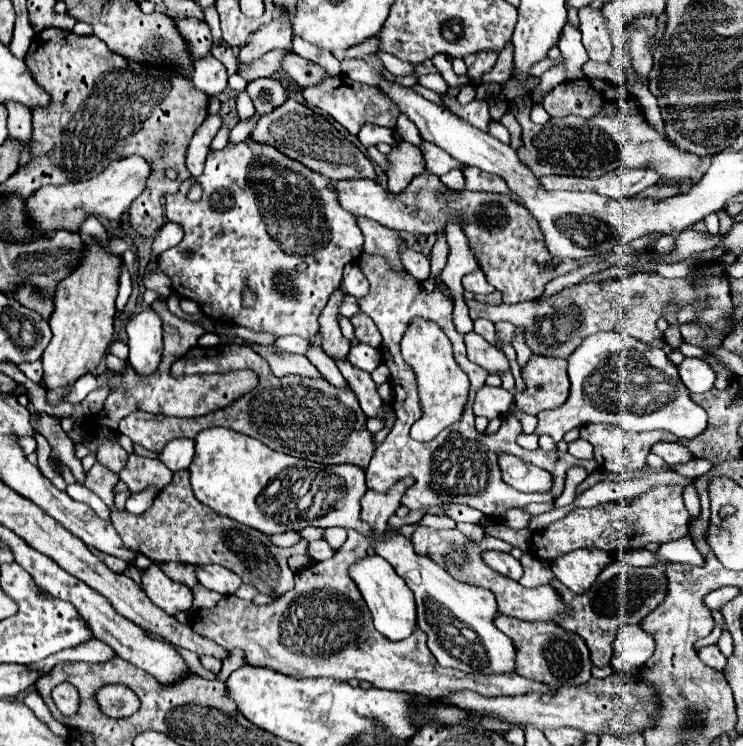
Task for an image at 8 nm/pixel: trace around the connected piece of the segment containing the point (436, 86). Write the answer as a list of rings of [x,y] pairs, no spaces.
[[[430,72],[430,74],[422,74],[422,76],[418,76],[418,84],[426,86],[426,88],[438,92],[438,94],[442,94],[442,92],[448,90],[448,84],[442,80],[442,76],[440,76],[438,72]]]

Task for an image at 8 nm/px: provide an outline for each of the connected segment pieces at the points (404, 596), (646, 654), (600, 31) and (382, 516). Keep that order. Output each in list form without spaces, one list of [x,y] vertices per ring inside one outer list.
[[[370,554],[368,558],[356,562],[350,568],[350,576],[358,584],[358,588],[362,592],[362,598],[366,600],[366,604],[368,604],[368,608],[372,612],[374,626],[386,638],[404,640],[418,628],[418,624],[416,624],[416,600],[412,596],[412,590],[394,572],[394,568],[392,568],[392,564],[388,564],[388,560],[384,560],[378,554]]]
[[[622,626],[612,649],[610,665],[613,672],[632,674],[638,672],[654,654],[654,638],[640,626]]]
[[[582,6],[578,10],[580,18],[580,32],[582,32],[582,44],[588,50],[590,60],[606,62],[612,54],[612,38],[606,28],[606,18],[600,8]]]
[[[406,478],[400,484],[396,484],[396,488],[392,492],[388,492],[388,494],[378,494],[378,492],[368,490],[362,496],[362,514],[360,514],[360,520],[370,526],[374,538],[386,532],[388,518],[400,506],[400,492],[404,492],[404,488],[410,486],[410,484],[412,484],[412,478]]]

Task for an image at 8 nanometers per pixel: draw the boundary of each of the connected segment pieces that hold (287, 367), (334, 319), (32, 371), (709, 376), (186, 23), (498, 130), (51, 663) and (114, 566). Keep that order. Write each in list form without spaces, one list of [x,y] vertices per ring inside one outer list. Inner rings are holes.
[[[252,346],[252,348],[256,348],[268,360],[272,372],[276,372],[278,376],[302,374],[302,376],[308,376],[308,378],[322,378],[318,368],[312,366],[312,362],[308,362],[306,356],[300,356],[300,354],[280,354],[272,346]]]
[[[338,288],[332,294],[332,300],[328,300],[328,304],[324,308],[324,314],[320,314],[321,348],[335,361],[346,360],[348,350],[350,350],[350,342],[344,340],[344,336],[340,332],[340,324],[338,324],[338,316],[340,316],[338,308],[340,308],[344,296],[346,296],[346,292]]]
[[[38,360],[36,362],[28,362],[28,364],[20,364],[18,366],[32,382],[39,383],[42,379],[43,375],[43,369],[41,366],[41,360]]]
[[[684,358],[684,362],[678,366],[678,372],[690,392],[708,392],[714,388],[716,372],[702,358]]]
[[[182,16],[182,18],[176,20],[176,24],[178,24],[180,32],[184,32],[184,38],[190,42],[190,50],[196,52],[196,58],[210,52],[212,32],[210,32],[210,26],[204,20]]]
[[[490,122],[488,124],[488,132],[494,136],[494,138],[498,138],[500,142],[504,142],[504,144],[510,144],[510,132],[500,124],[500,122]]]
[[[86,640],[84,644],[78,644],[78,648],[66,648],[66,650],[60,650],[52,656],[48,656],[46,660],[38,662],[38,664],[30,664],[28,668],[30,670],[38,670],[44,674],[48,674],[58,662],[66,662],[66,660],[82,660],[82,662],[106,662],[114,656],[114,650],[100,642],[100,640]]]
[[[92,548],[92,552],[110,568],[110,570],[114,570],[116,574],[122,574],[126,568],[128,568],[128,564],[124,562],[124,560],[120,560],[120,558],[114,558],[114,556],[110,556],[110,554],[104,554],[104,552],[98,552],[98,550],[94,550]]]

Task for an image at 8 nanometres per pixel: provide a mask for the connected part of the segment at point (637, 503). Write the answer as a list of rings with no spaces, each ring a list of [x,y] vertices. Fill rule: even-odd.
[[[662,486],[662,488],[652,488],[636,498],[632,498],[632,502],[628,506],[620,506],[620,504],[614,504],[614,502],[608,502],[608,504],[598,504],[598,506],[592,506],[592,508],[574,508],[570,510],[564,518],[552,522],[548,528],[540,530],[538,536],[540,536],[540,544],[544,544],[544,548],[538,548],[534,550],[532,546],[532,552],[540,558],[540,560],[546,560],[546,562],[554,562],[556,558],[568,554],[568,552],[574,552],[574,550],[580,550],[580,548],[598,548],[606,554],[614,558],[624,561],[627,550],[620,551],[618,555],[616,552],[623,549],[622,542],[634,542],[632,548],[644,548],[648,542],[670,542],[670,540],[676,540],[676,538],[682,538],[684,534],[688,533],[688,512],[683,501],[683,487],[680,486]]]

